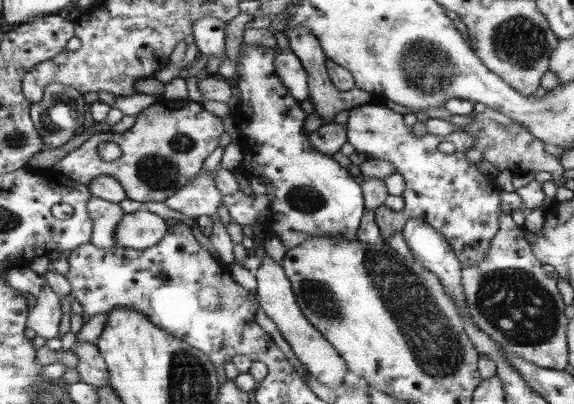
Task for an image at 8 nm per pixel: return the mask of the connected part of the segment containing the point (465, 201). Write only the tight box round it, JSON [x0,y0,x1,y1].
[345,101,502,266]

